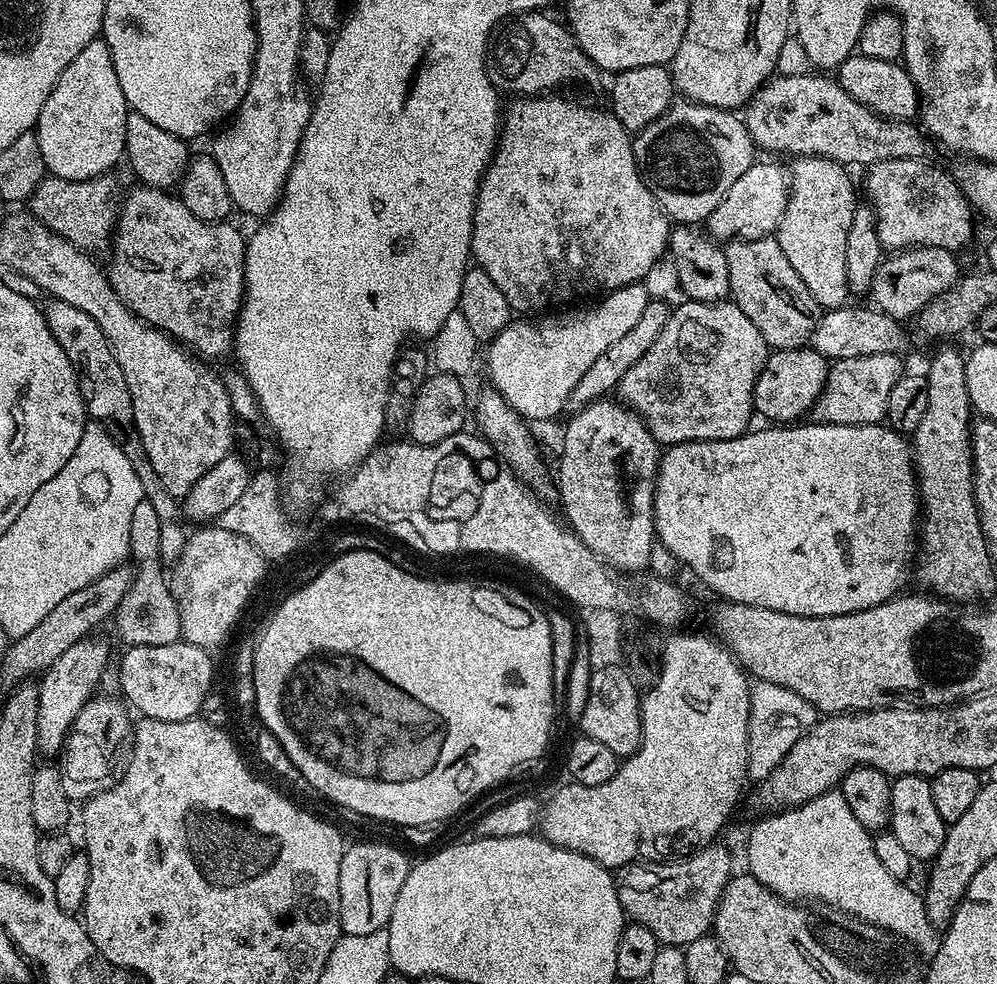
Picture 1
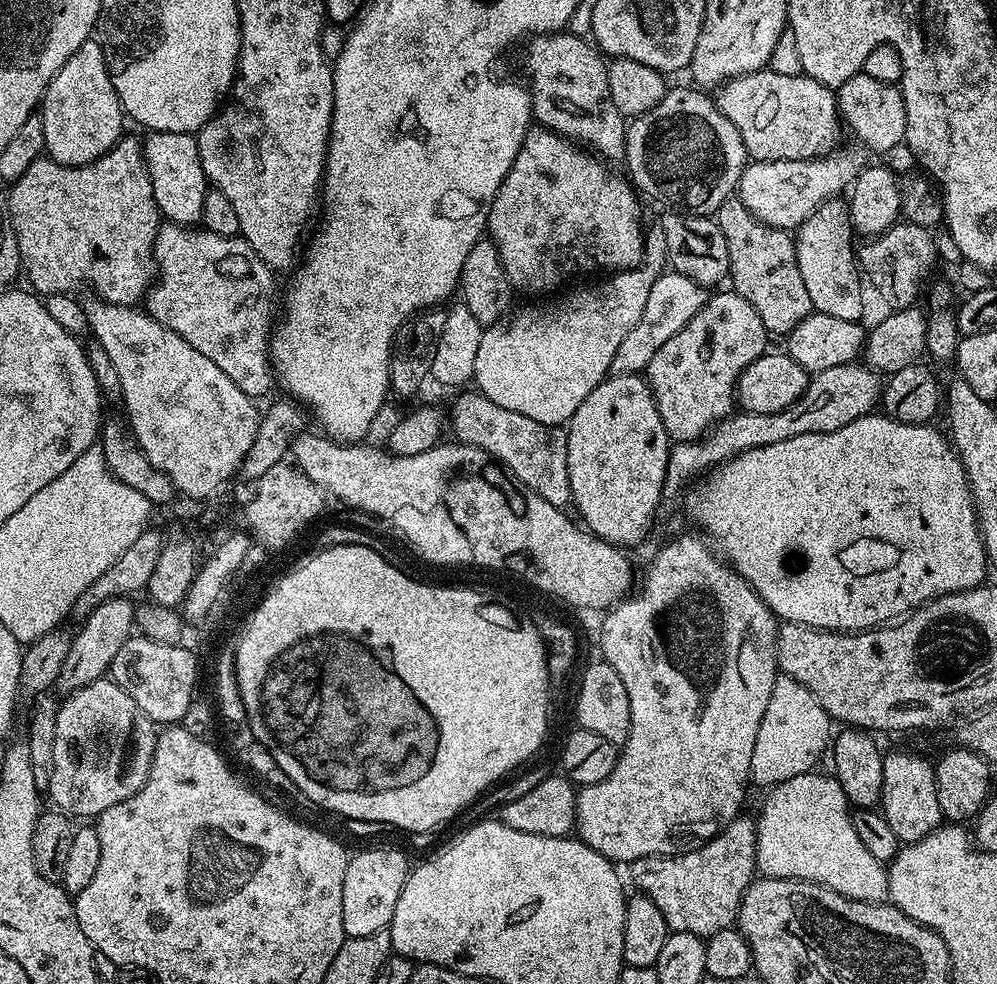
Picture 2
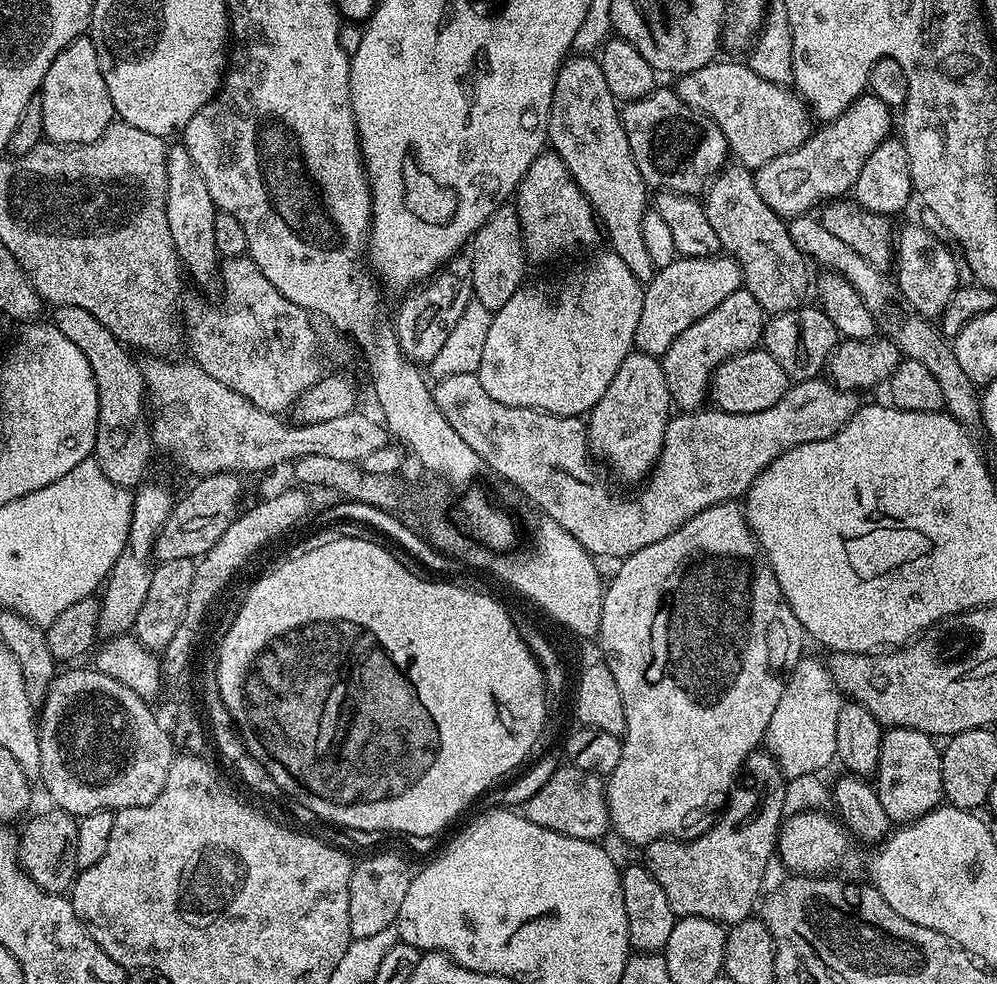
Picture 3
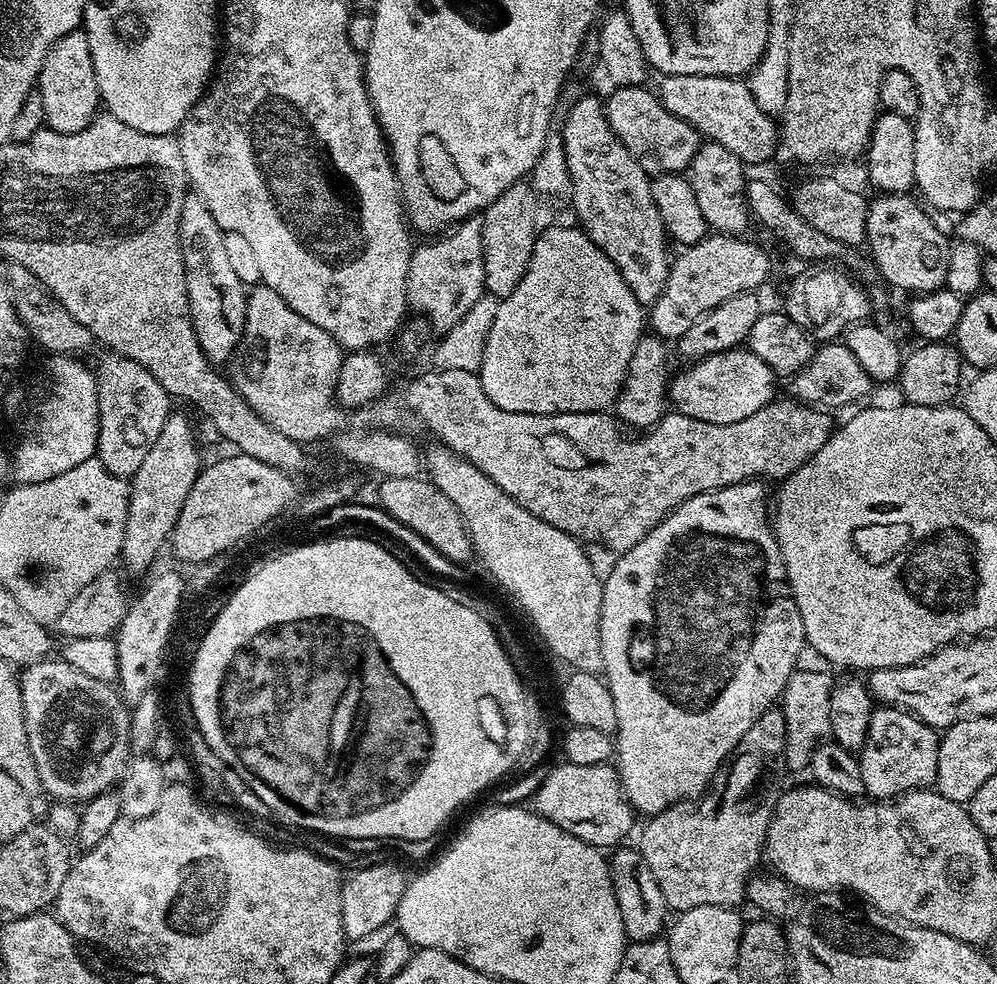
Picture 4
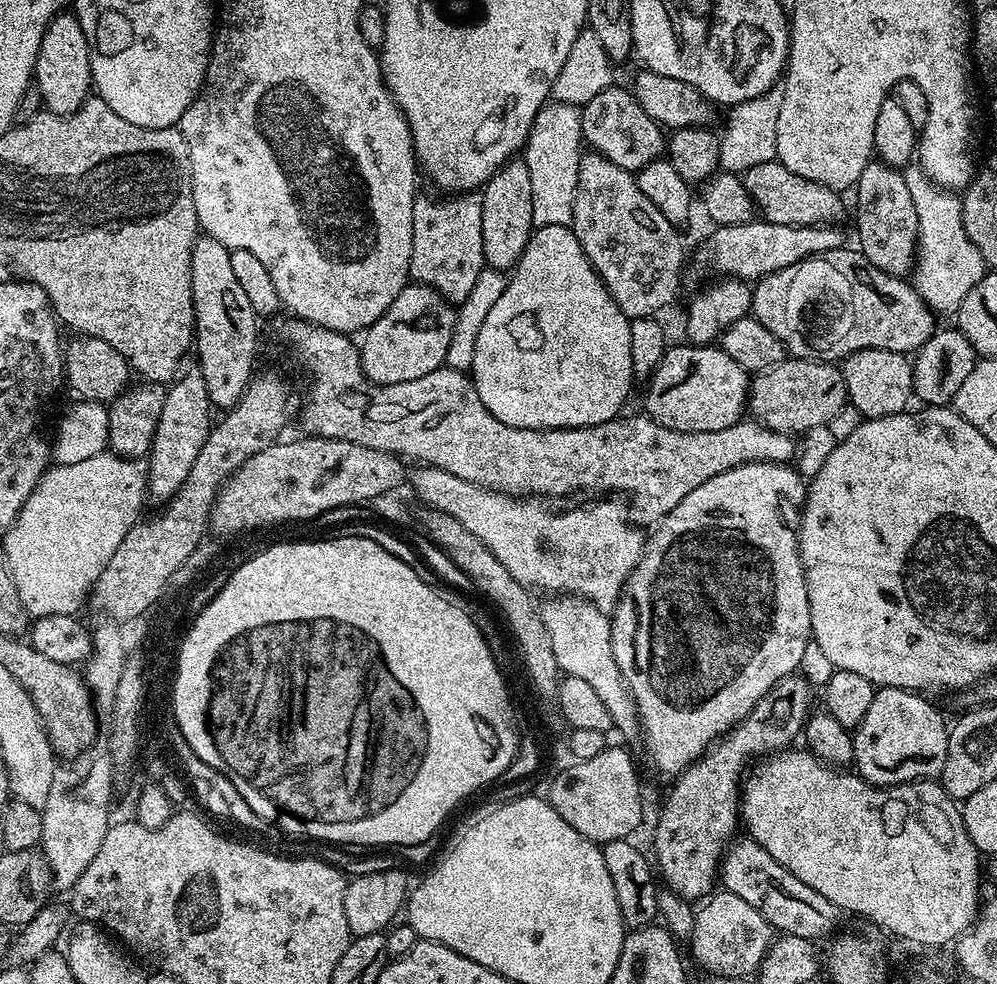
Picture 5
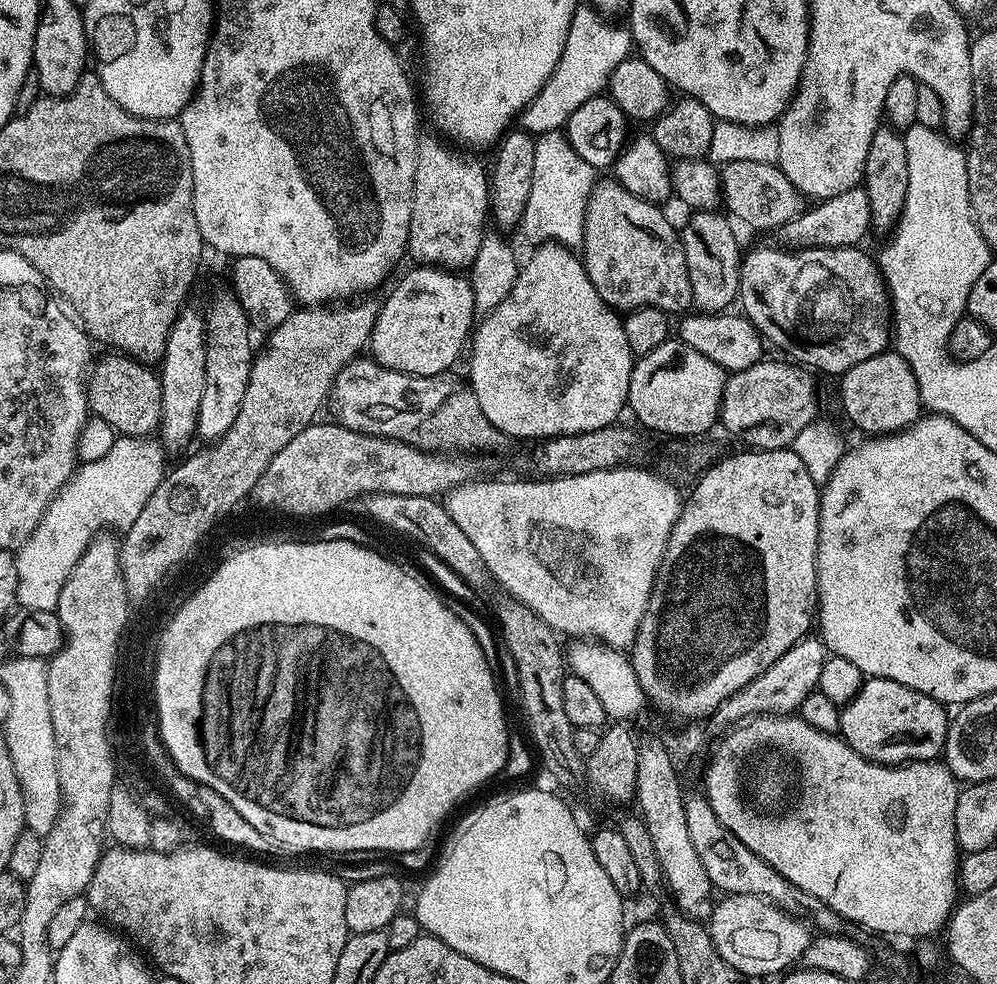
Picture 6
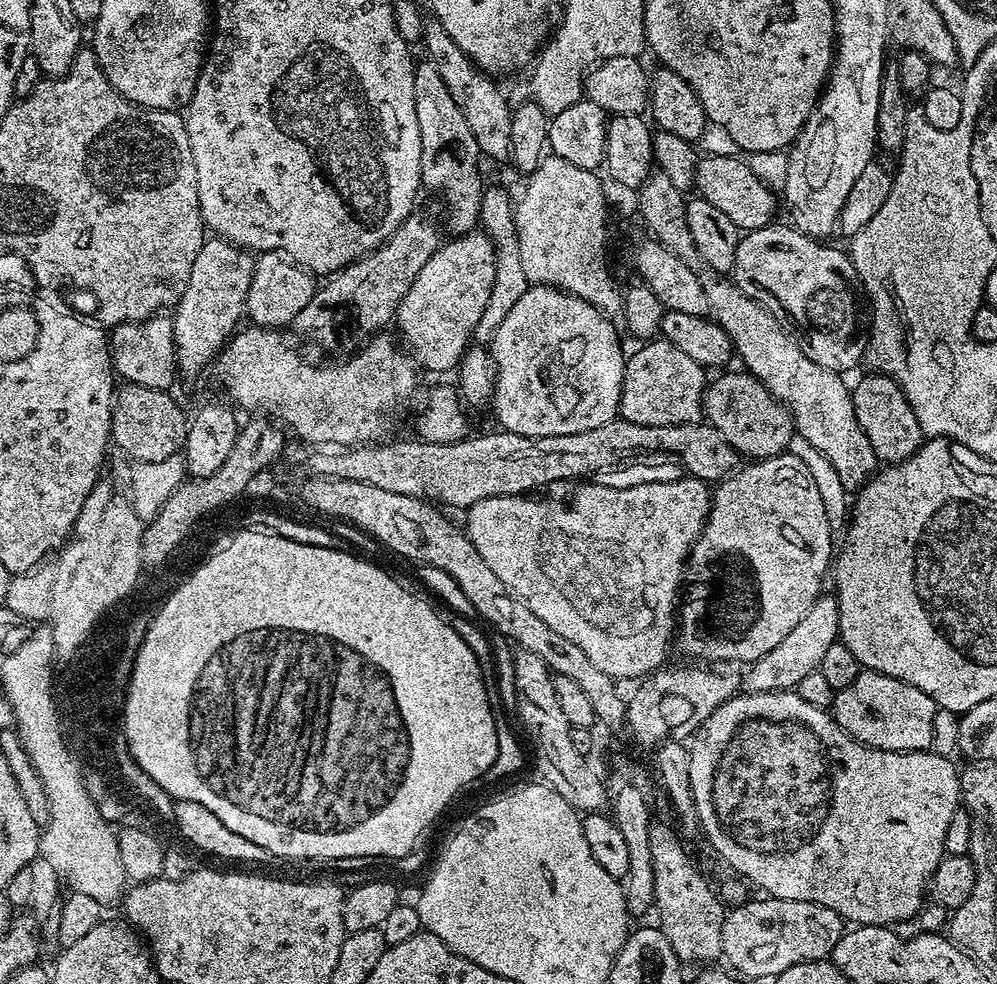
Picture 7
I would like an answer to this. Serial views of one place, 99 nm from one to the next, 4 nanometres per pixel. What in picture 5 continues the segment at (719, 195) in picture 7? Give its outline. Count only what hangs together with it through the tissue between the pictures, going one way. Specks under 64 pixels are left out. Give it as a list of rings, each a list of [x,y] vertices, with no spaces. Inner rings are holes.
[[[777,159],[754,166],[743,173],[742,179],[759,215],[771,224],[830,224],[840,222],[844,216],[844,200],[840,197],[843,195],[837,189],[802,178],[794,174],[794,170],[786,170],[786,166],[782,166]]]

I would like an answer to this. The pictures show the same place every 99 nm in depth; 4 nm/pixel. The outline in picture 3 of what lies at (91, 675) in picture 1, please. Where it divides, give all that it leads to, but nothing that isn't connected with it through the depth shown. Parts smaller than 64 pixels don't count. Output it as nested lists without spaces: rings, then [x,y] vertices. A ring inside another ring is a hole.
[[[144,482],[135,489],[132,498],[130,534],[126,538],[122,554],[118,554],[118,562],[114,562],[114,566],[108,571],[107,580],[102,585],[104,597],[99,597],[98,600],[100,613],[96,631],[101,637],[122,636],[132,632],[132,623],[142,611],[142,602],[146,602],[146,594],[150,591],[150,578],[154,567],[152,547],[166,518],[170,518],[173,503],[174,496],[160,484]]]

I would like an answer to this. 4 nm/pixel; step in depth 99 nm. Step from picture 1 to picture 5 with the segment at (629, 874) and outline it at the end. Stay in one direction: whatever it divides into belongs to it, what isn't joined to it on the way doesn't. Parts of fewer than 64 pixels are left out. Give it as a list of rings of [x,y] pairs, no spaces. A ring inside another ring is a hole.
[[[800,674],[783,676],[740,724],[725,732],[715,744],[709,744],[690,767],[675,777],[676,785],[669,790],[664,809],[656,820],[652,848],[656,851],[654,864],[662,880],[664,875],[663,883],[683,900],[699,901],[713,891],[712,883],[717,883],[725,847],[737,835],[742,777],[746,769],[757,758],[787,749],[795,741],[792,739],[803,733],[809,715],[807,682]]]

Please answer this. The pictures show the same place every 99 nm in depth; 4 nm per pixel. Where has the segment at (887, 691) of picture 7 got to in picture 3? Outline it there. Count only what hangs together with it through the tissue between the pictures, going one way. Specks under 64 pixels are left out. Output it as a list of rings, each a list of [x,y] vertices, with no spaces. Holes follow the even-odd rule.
[[[889,728],[884,732],[882,746],[878,750],[878,766],[874,773],[874,787],[881,800],[886,814],[892,819],[893,825],[903,826],[911,824],[913,820],[921,820],[927,812],[933,812],[941,807],[944,800],[944,787],[942,786],[941,749],[936,748],[937,741],[924,732],[910,730],[909,728]]]

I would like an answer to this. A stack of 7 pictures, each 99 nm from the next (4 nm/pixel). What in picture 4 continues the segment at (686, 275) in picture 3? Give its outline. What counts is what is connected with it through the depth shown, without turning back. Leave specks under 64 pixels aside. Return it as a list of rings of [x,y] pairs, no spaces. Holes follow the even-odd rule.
[[[709,234],[696,244],[687,245],[680,257],[671,261],[660,297],[650,306],[650,328],[665,342],[679,342],[682,334],[714,306],[743,292],[755,293],[768,276],[772,260],[760,244],[740,236]]]

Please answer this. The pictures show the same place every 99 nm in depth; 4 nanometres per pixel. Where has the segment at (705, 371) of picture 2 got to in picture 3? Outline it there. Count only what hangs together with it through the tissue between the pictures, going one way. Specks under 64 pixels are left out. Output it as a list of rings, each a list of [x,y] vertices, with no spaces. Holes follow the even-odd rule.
[[[741,287],[730,298],[725,298],[719,306],[714,306],[706,318],[698,318],[690,330],[682,330],[678,338],[666,350],[662,357],[666,386],[672,395],[673,405],[681,413],[694,412],[701,407],[703,400],[710,396],[712,375],[730,358],[743,352],[751,352],[761,343],[764,335],[766,313],[758,298],[750,294],[748,289]]]

